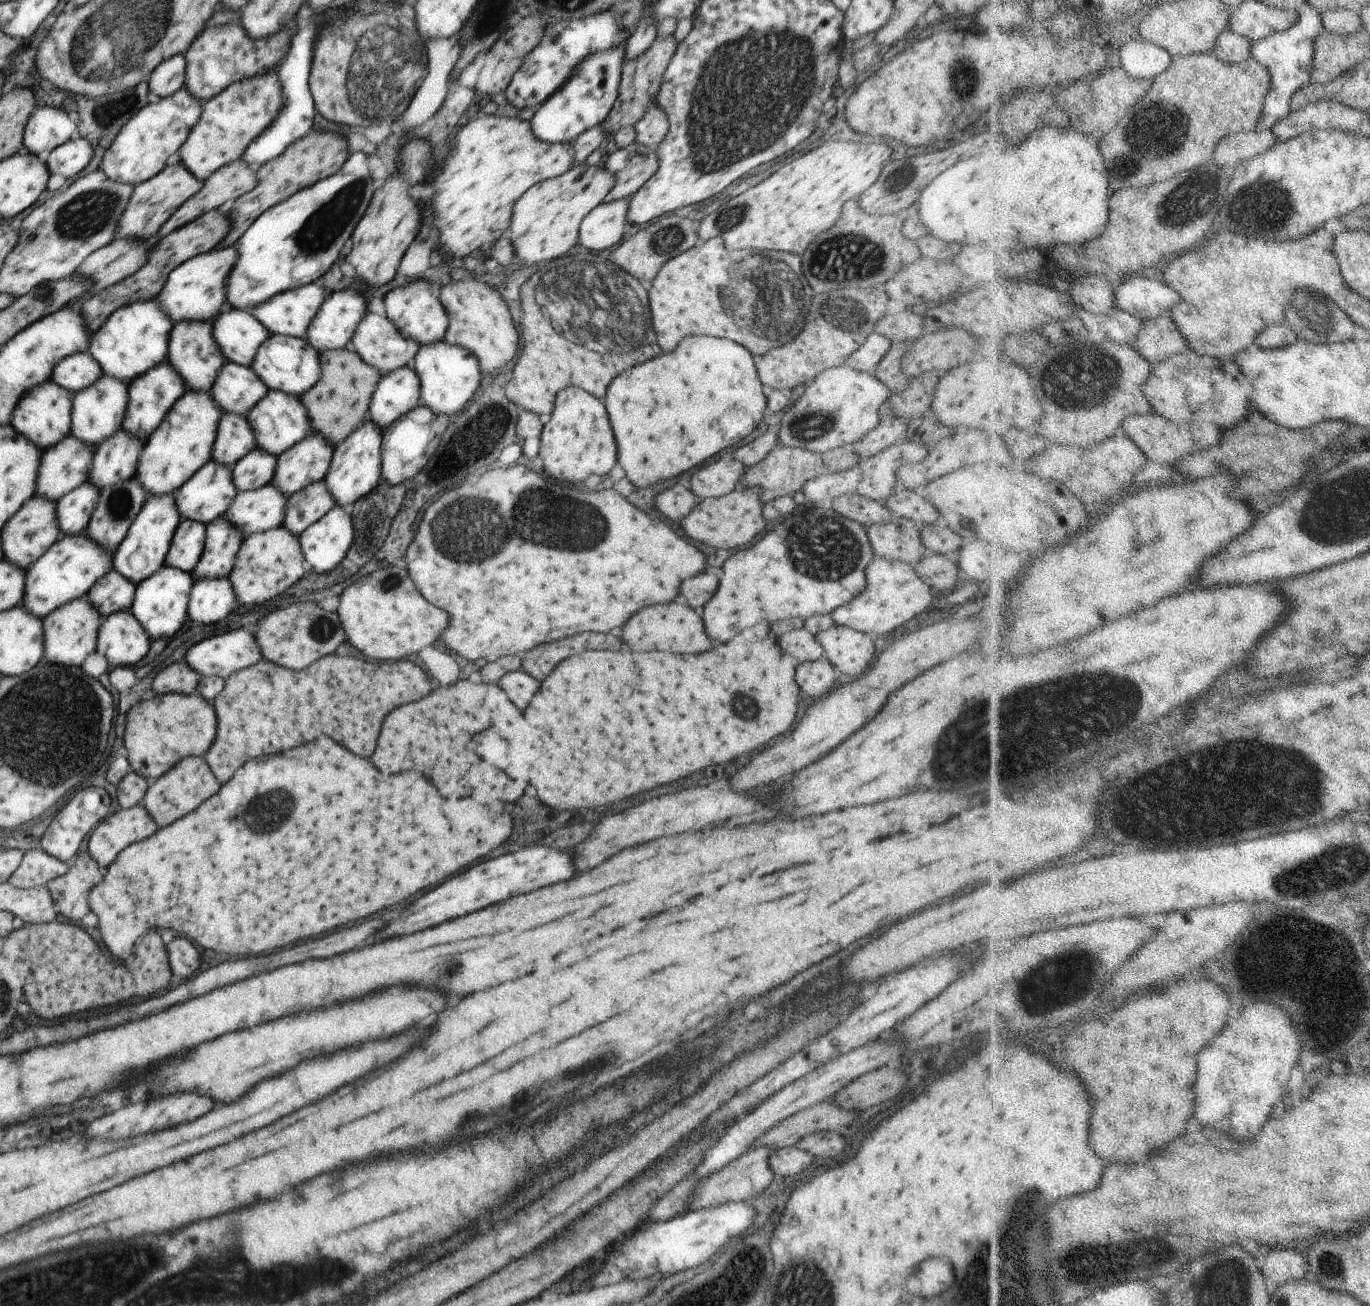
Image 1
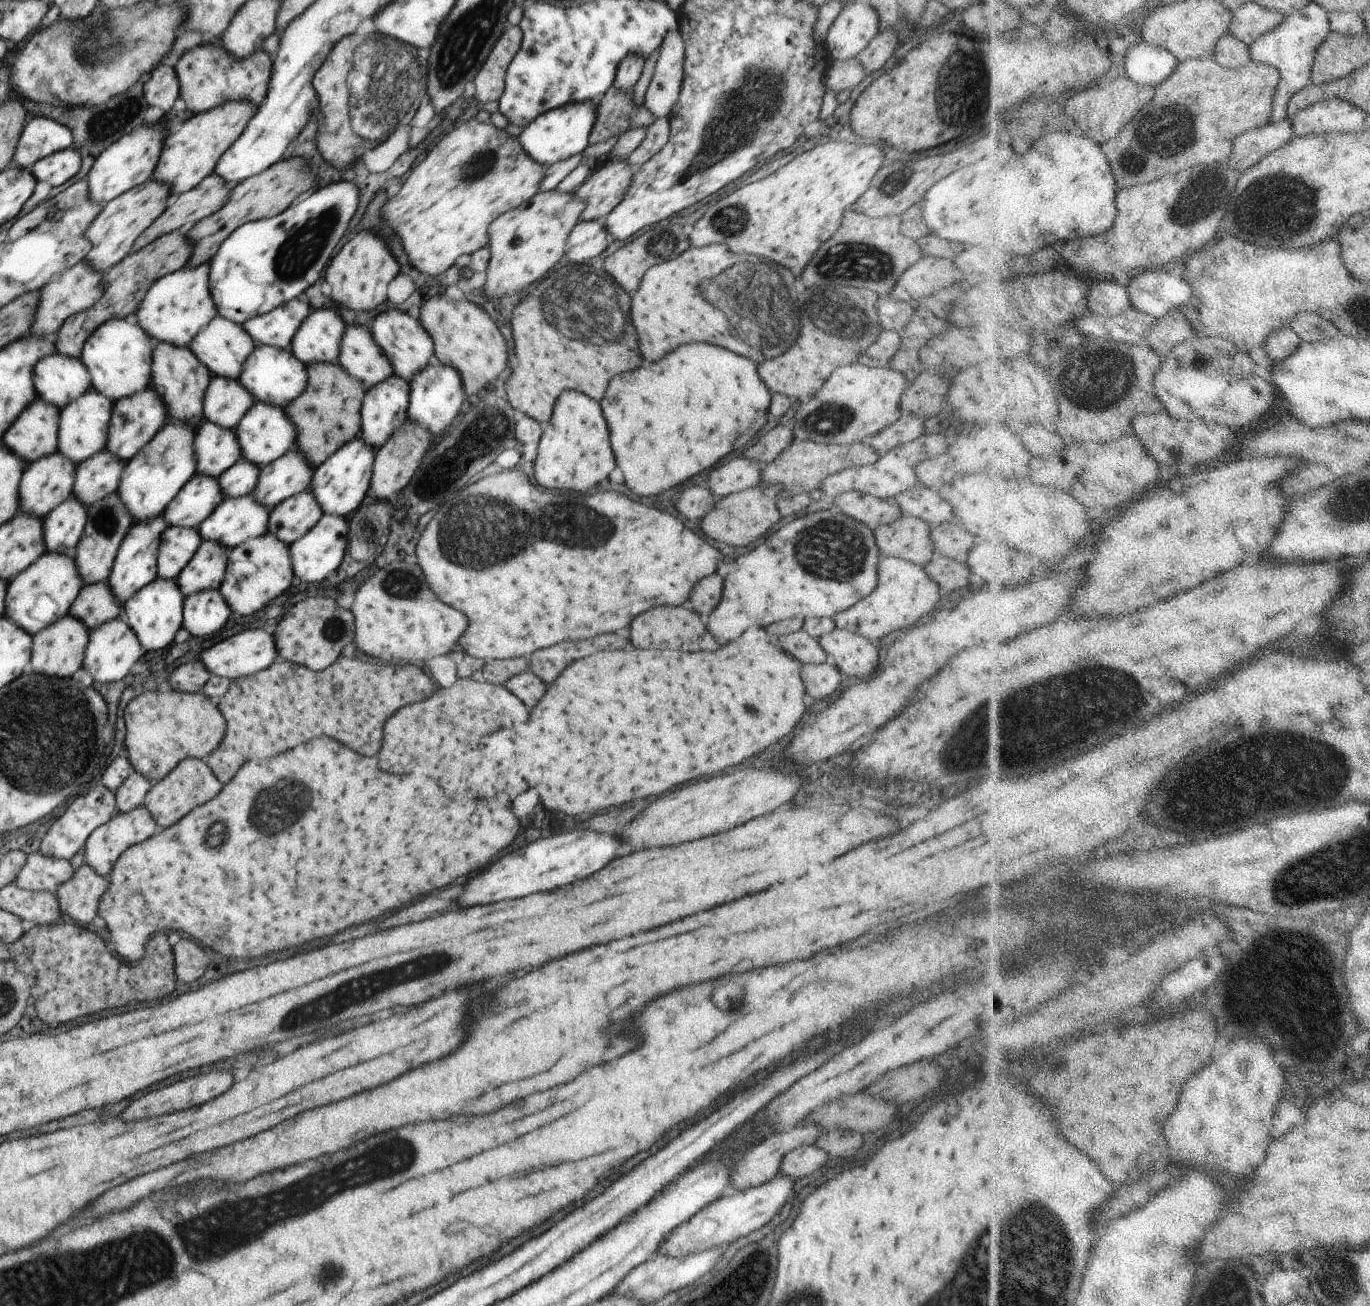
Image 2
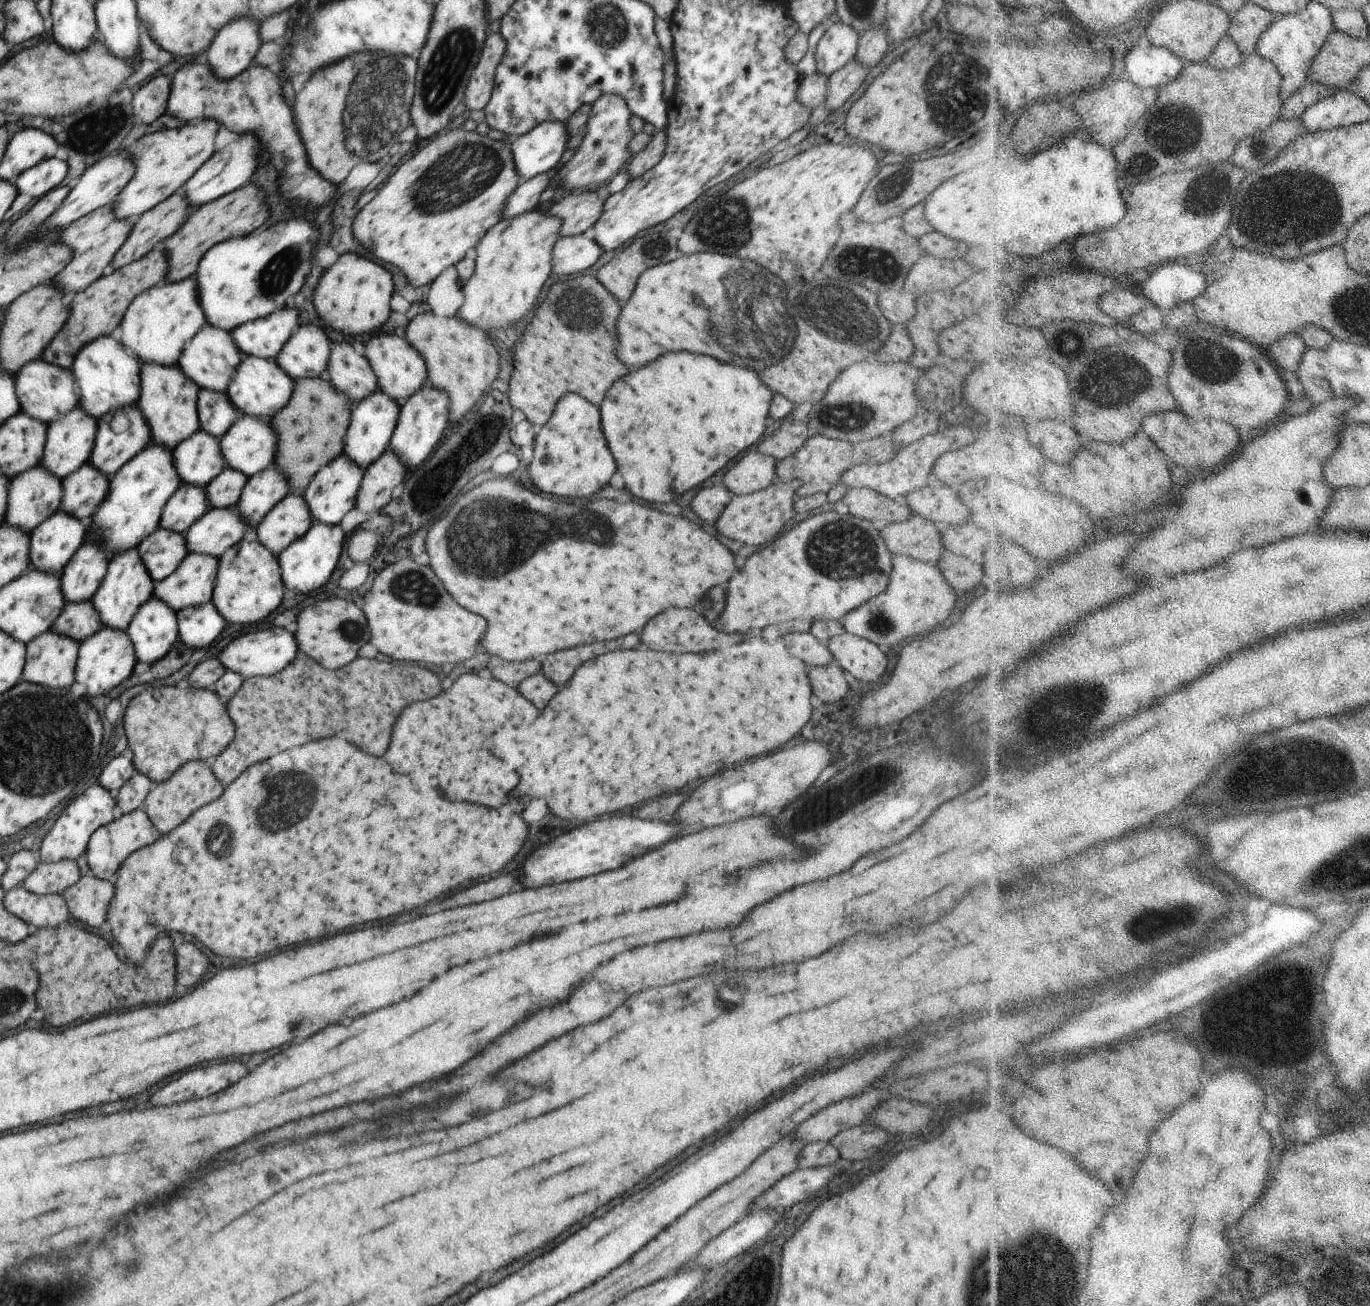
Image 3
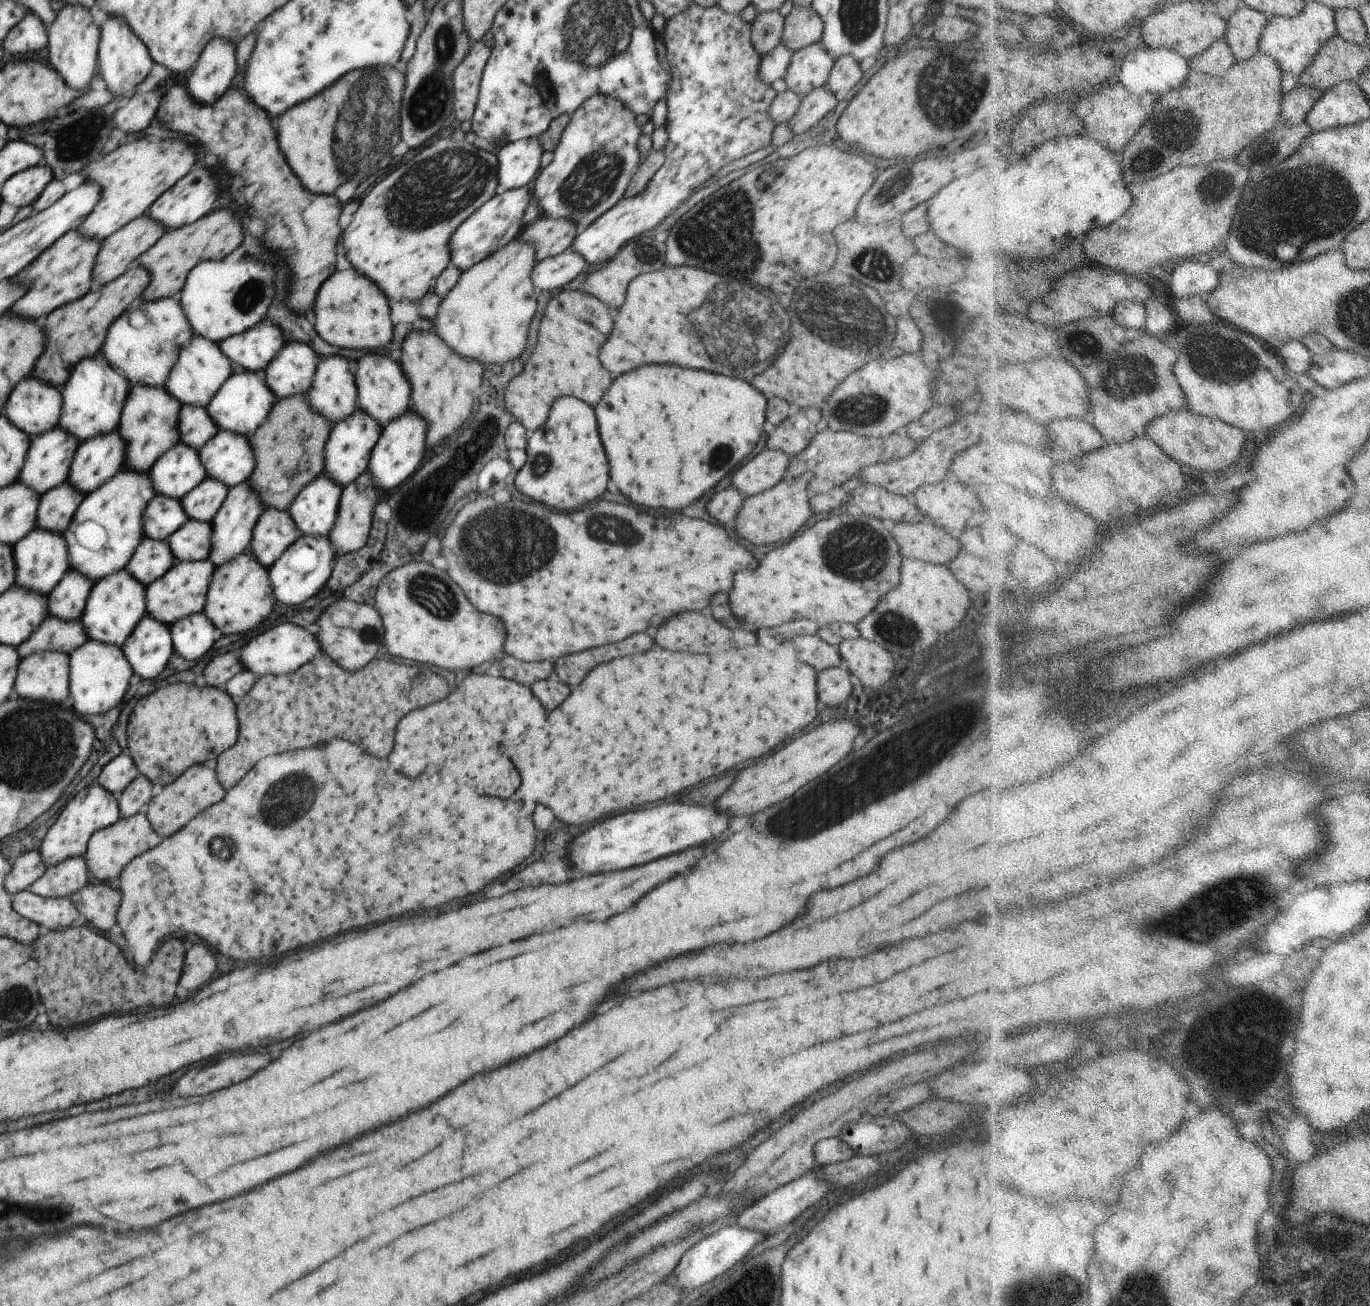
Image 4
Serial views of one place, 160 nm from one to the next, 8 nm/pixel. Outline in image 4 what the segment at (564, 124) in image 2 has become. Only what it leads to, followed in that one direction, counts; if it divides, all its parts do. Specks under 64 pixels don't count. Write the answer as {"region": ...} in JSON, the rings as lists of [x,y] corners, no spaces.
{"region":[[[538,137],[517,140],[502,147],[497,155],[499,178],[497,192],[503,193],[510,189],[526,186],[539,173],[540,160],[542,160],[544,152]]]}

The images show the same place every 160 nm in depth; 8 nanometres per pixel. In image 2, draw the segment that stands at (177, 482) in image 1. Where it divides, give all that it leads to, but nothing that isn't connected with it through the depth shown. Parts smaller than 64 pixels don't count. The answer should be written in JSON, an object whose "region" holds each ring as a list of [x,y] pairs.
{"region":[[[172,420],[172,422],[168,422],[164,428],[161,428],[154,436],[154,440],[152,442],[148,442],[145,444],[126,464],[121,481],[119,482],[119,487],[116,491],[119,492],[121,499],[124,501],[126,508],[131,512],[133,516],[134,522],[143,521],[151,519],[152,517],[158,516],[165,511],[165,508],[168,506],[168,503],[180,492],[180,489],[196,474],[197,470],[197,460],[195,457],[195,436],[197,433],[198,426],[188,424],[188,422],[178,422]]]}

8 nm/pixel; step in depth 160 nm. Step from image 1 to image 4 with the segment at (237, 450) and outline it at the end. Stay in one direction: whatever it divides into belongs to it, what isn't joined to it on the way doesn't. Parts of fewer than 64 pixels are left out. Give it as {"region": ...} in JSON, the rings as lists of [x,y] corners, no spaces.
{"region":[[[180,441],[167,450],[148,471],[158,495],[181,499],[207,478],[199,449]]]}

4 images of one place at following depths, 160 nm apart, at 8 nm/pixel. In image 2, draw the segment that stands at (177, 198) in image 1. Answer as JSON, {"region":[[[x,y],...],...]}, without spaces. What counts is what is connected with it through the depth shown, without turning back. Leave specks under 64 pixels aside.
{"region":[[[150,178],[146,183],[135,186],[107,202],[85,232],[87,239],[91,240],[92,248],[82,261],[90,263],[101,273],[114,268],[132,252],[136,239],[166,210],[172,199],[171,186],[168,183]]]}

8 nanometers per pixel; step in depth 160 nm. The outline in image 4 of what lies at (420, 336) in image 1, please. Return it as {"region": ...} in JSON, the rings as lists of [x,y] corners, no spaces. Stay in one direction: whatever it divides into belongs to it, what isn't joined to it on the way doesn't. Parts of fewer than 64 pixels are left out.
{"region":[[[376,351],[366,352],[354,366],[357,380],[357,406],[361,411],[372,415],[382,426],[386,426],[395,418],[402,416],[411,406],[411,382],[403,371],[401,362],[395,361],[390,355]]]}

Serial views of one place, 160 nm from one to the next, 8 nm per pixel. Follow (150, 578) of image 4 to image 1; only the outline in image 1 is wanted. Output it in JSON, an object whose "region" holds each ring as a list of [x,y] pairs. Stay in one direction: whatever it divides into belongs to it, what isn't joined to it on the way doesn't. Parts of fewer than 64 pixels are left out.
{"region":[[[183,519],[173,536],[165,564],[192,574],[205,547],[206,531],[203,522]]]}

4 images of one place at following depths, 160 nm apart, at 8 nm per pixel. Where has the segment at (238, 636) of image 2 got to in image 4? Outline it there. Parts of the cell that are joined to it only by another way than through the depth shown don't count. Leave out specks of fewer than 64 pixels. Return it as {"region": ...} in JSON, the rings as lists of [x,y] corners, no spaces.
{"region":[[[280,624],[280,626],[270,628],[258,634],[258,636],[254,636],[236,654],[244,668],[254,672],[256,676],[264,676],[264,674],[276,674],[278,676],[278,674],[294,672],[298,668],[298,664],[308,662],[318,652],[318,646],[316,636],[302,627],[294,624]]]}

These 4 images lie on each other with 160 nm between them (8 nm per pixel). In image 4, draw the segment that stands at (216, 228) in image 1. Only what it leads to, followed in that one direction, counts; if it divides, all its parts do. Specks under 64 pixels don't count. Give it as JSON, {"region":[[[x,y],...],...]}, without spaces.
{"region":[[[135,263],[130,268],[103,287],[95,287],[78,300],[55,308],[41,320],[44,324],[47,341],[43,353],[35,362],[32,375],[44,379],[51,385],[62,388],[70,376],[73,366],[84,357],[91,357],[103,348],[111,324],[126,310],[128,305],[143,294],[151,282],[151,274]]]}

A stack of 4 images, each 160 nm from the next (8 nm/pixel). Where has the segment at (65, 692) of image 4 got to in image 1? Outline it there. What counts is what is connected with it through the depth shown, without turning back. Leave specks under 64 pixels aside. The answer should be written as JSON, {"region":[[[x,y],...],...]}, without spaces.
{"region":[[[87,595],[58,606],[43,618],[44,658],[51,663],[70,667],[80,667],[81,662],[97,650],[99,628],[104,616],[89,601]]]}

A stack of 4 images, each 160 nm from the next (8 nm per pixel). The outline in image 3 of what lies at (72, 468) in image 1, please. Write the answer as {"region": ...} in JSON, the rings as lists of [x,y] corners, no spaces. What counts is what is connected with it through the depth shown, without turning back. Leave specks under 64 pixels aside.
{"region":[[[42,464],[21,472],[10,480],[4,524],[21,528],[30,533],[32,529],[35,529],[49,516],[60,510],[62,495],[63,481],[45,469]]]}

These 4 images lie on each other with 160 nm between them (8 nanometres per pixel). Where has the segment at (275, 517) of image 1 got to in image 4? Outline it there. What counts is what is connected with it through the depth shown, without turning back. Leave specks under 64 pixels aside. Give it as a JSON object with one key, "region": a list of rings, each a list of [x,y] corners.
{"region":[[[189,520],[166,541],[170,545],[175,562],[201,561],[209,558],[213,526],[211,521]]]}

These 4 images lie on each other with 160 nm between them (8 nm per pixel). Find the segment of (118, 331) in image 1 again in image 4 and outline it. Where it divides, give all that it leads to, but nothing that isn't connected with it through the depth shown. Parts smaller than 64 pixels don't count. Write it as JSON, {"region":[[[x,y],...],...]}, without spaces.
{"region":[[[102,350],[94,356],[80,359],[62,386],[63,406],[58,426],[71,432],[79,442],[114,430],[119,424],[130,388],[125,374],[104,358]]]}

